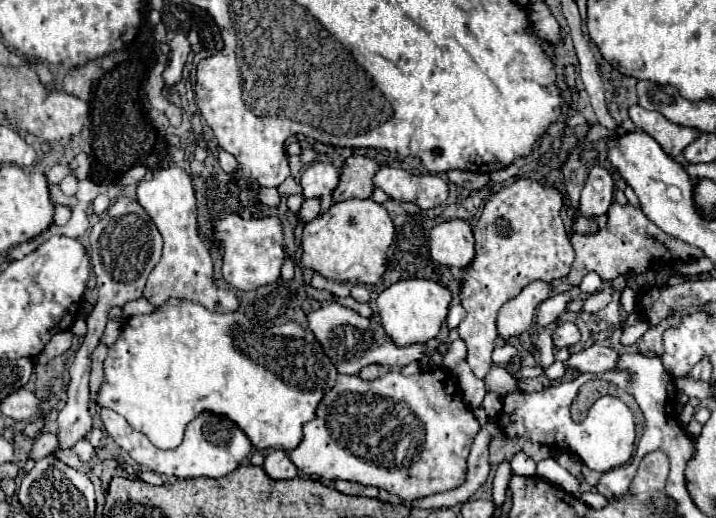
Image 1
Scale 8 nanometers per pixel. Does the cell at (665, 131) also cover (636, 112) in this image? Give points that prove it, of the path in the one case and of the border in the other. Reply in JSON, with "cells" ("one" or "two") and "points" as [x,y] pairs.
{"cells":"one","points":[[661,135],[637,120]]}

